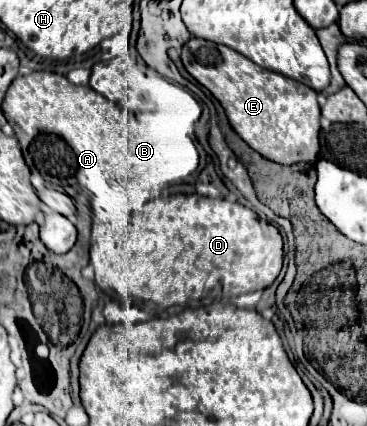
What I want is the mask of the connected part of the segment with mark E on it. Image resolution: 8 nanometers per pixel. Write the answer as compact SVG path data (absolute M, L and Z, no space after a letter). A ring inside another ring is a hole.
M191 38L183 46L181 60L185 70L221 102L231 128L261 156L277 164L317 160L321 112L315 90L257 66L223 44L203 38Z

